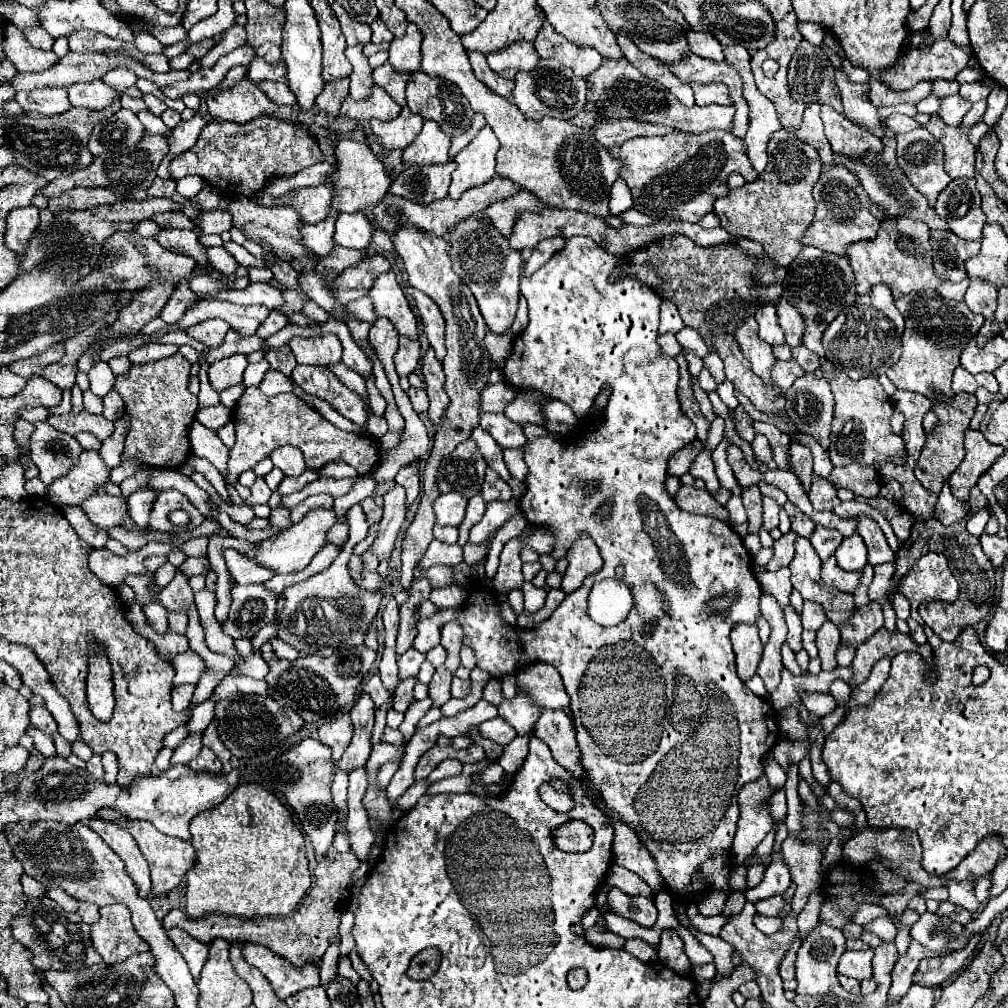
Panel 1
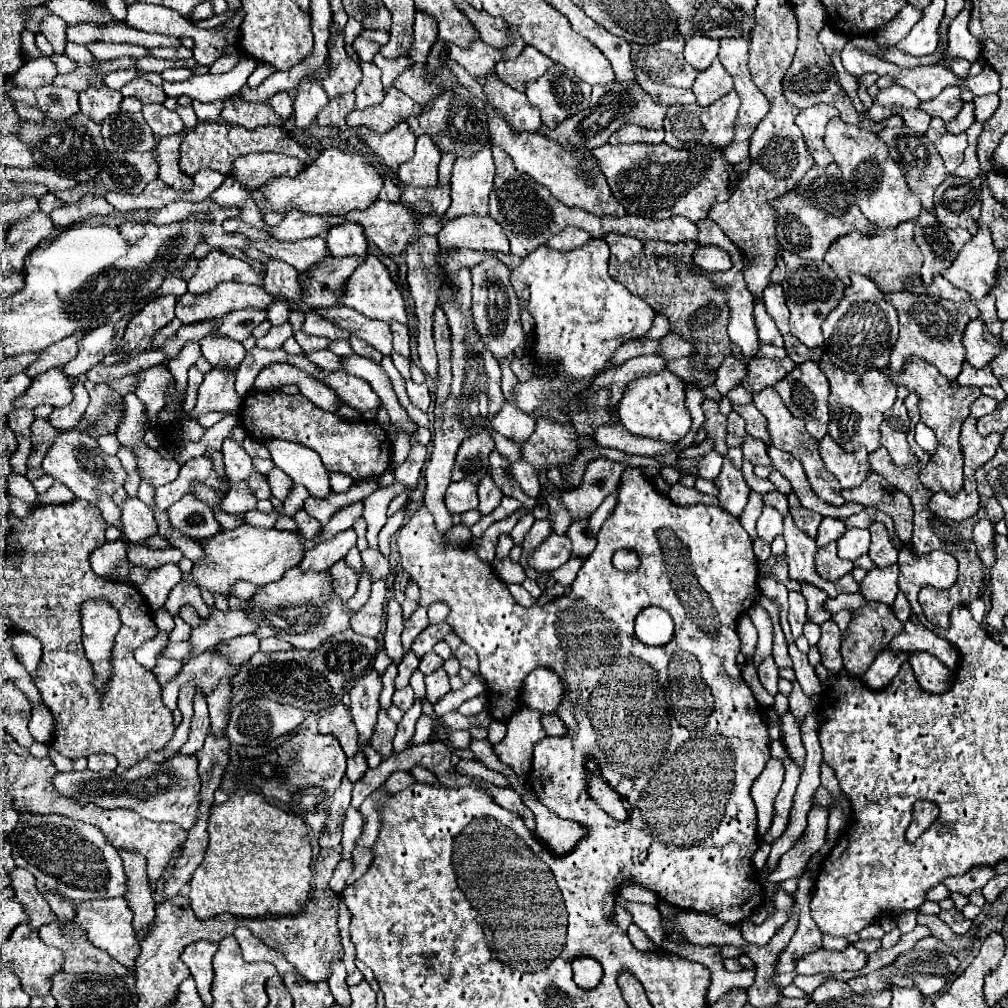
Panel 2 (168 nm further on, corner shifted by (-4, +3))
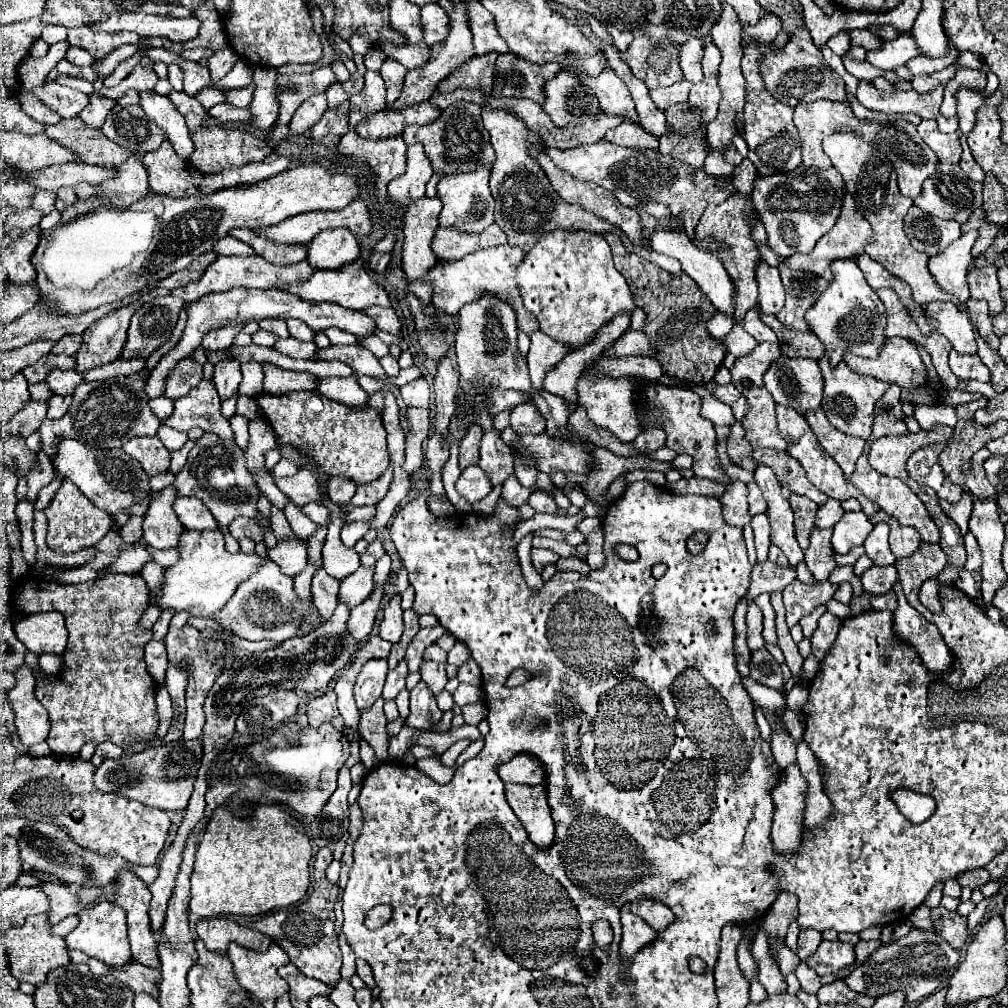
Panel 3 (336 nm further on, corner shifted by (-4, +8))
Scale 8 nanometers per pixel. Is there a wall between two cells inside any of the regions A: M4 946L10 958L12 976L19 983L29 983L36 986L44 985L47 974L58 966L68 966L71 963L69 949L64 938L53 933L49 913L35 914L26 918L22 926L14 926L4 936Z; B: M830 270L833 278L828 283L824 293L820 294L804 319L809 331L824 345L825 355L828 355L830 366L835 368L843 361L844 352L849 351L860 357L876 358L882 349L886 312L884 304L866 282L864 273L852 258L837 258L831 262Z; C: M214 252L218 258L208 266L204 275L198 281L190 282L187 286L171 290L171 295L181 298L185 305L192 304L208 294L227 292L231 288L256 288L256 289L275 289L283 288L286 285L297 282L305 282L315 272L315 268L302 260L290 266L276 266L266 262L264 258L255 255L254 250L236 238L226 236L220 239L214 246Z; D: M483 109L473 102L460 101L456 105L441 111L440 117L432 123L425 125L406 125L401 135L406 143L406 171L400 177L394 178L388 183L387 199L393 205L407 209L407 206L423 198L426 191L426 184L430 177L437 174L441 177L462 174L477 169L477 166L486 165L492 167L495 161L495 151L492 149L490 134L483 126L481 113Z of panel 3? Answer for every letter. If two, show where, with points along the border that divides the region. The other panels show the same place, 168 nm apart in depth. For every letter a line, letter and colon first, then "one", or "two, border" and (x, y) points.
A: one
B: one
C: two, border (219, 255), (237, 254), (254, 255)
D: two, border (406, 146), (417, 142), (423, 148), (434, 173)

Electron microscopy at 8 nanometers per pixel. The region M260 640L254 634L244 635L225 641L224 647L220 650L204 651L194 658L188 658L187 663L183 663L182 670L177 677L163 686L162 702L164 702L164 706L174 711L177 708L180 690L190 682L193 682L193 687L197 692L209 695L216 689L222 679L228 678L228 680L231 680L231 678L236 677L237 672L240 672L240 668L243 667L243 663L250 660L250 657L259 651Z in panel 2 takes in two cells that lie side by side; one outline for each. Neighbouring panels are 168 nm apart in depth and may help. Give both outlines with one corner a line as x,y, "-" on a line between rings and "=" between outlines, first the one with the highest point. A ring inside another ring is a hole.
254,634
244,635
225,641
224,647
217,652
230,660
232,665
240,665
250,660
250,657
259,651
260,640
=
217,650
199,653
194,658
188,658
177,677
163,686
162,702
165,707
174,711
177,708
180,690
188,683
193,682
197,692
209,695
222,679
231,680
242,667
243,664
232,665
230,660
220,655

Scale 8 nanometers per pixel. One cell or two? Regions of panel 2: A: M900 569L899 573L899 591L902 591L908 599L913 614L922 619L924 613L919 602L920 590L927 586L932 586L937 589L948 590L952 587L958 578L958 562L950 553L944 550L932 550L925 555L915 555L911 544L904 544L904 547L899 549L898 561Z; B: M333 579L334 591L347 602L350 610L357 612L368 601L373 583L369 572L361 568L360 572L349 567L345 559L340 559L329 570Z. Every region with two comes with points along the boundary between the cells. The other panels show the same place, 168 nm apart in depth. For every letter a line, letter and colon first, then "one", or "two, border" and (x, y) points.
A: one
B: two, border (359, 572), (355, 592), (346, 601)

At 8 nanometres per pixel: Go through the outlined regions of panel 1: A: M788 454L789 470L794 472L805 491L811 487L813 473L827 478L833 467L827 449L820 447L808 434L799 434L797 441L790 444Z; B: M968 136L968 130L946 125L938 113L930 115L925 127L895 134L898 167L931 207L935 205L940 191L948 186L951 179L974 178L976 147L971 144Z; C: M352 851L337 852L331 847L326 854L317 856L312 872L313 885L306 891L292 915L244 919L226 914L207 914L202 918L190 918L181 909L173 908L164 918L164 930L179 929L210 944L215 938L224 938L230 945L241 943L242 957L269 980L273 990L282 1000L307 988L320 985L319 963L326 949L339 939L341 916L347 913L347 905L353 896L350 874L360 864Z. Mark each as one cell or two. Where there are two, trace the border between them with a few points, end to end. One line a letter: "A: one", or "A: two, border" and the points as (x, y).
A: two, border (796, 441), (805, 444), (809, 448), (813, 472)
B: two, border (925, 126), (942, 147), (943, 169), (951, 178)
C: two, border (241, 943), (252, 941), (265, 945), (294, 968), (301, 968), (306, 964), (318, 965)

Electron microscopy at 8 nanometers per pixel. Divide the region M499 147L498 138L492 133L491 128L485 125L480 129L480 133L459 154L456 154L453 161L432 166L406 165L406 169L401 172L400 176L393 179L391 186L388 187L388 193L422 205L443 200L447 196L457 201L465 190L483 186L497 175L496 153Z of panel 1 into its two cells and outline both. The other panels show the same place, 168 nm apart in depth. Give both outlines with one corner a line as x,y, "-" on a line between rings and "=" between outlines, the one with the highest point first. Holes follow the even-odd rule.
488,125
480,129
475,138
456,154
456,168
451,175
449,196
457,201
462,193
475,186
490,182
496,173
496,153
500,144
=
456,162
432,166
406,165
398,178
393,179
388,193
419,204
430,204
449,196
451,175

